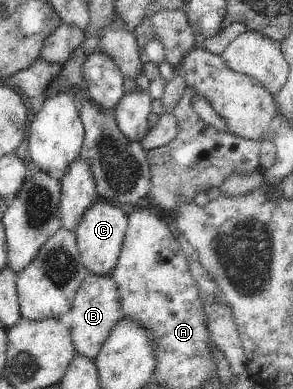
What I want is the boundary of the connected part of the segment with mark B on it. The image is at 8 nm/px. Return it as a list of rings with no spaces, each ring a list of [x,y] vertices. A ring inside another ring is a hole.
[[[87,273],[80,289],[75,295],[72,309],[65,313],[62,320],[70,330],[73,344],[78,356],[94,361],[110,332],[123,318],[122,304],[116,282],[112,276],[97,276]]]

